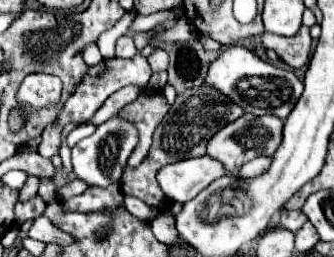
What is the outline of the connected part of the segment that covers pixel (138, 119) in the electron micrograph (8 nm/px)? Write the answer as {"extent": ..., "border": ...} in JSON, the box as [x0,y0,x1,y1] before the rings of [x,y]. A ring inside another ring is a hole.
{"extent":[118,89,170,167],"border":[[[148,89],[142,91],[136,101],[122,107],[118,115],[126,117],[138,129],[138,145],[128,159],[128,167],[136,167],[142,159],[145,159],[152,143],[152,133],[160,125],[168,109],[170,105],[166,97],[160,91],[148,91]]]}

